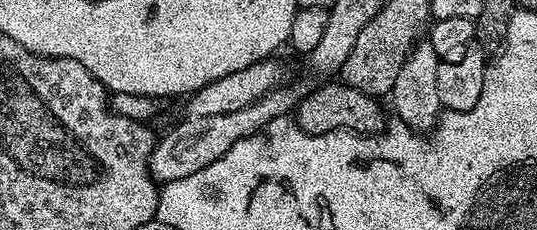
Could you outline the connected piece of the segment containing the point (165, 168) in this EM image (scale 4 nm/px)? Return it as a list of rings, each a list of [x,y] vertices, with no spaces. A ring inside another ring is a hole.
[[[302,79],[299,83],[287,82],[267,92],[252,104],[245,105],[235,112],[221,113],[208,117],[186,117],[183,123],[178,123],[166,136],[155,142],[150,154],[150,175],[159,184],[165,185],[180,177],[192,177],[200,169],[212,165],[228,149],[232,149],[241,139],[257,135],[262,128],[274,119],[289,116],[297,108],[298,102],[312,90],[312,83]],[[287,86],[287,87],[286,87]]]

